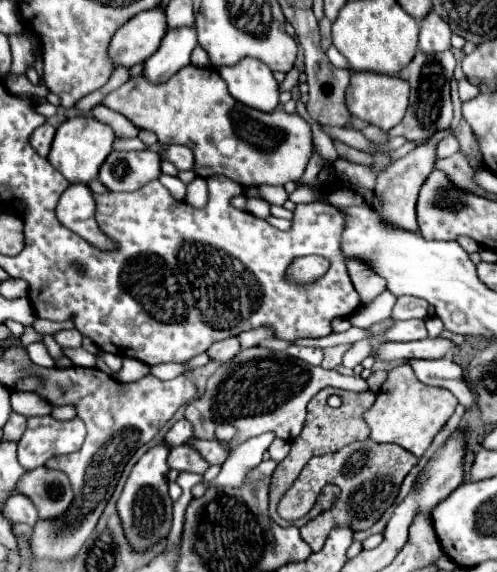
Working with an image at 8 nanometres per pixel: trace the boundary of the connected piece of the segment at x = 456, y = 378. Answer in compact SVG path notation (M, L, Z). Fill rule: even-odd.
M410 359L406 363L412 365L416 377L422 383L450 389L466 409L474 405L474 395L462 375L462 367L452 359Z

